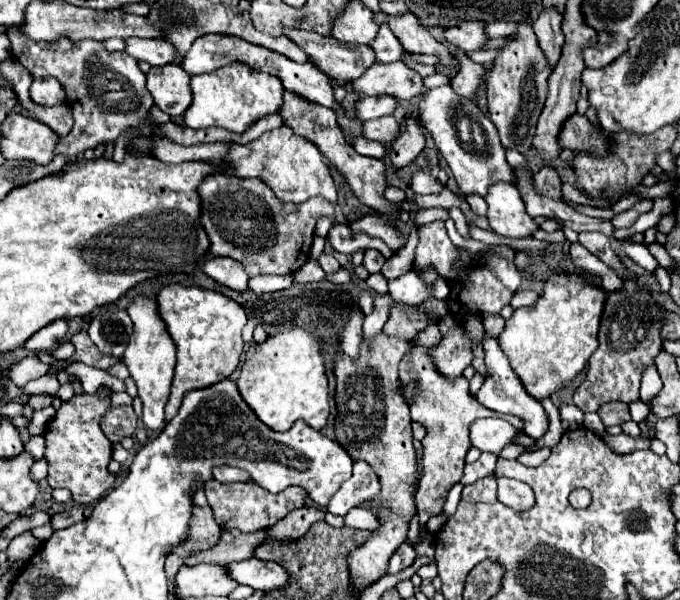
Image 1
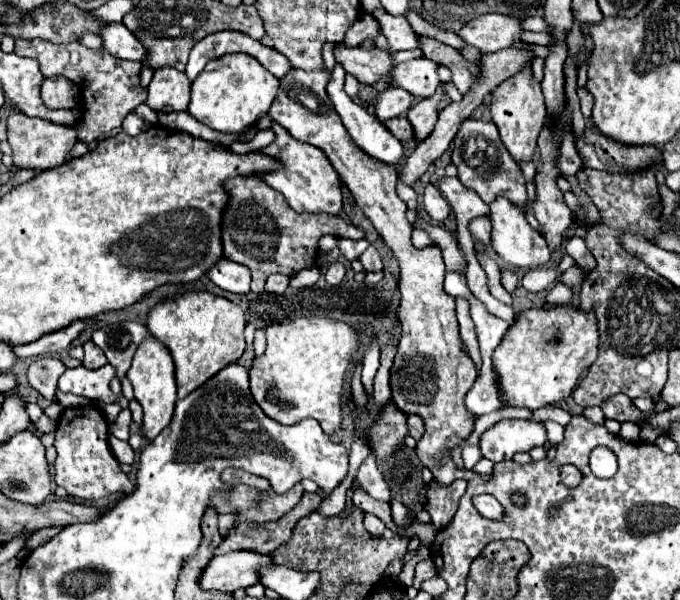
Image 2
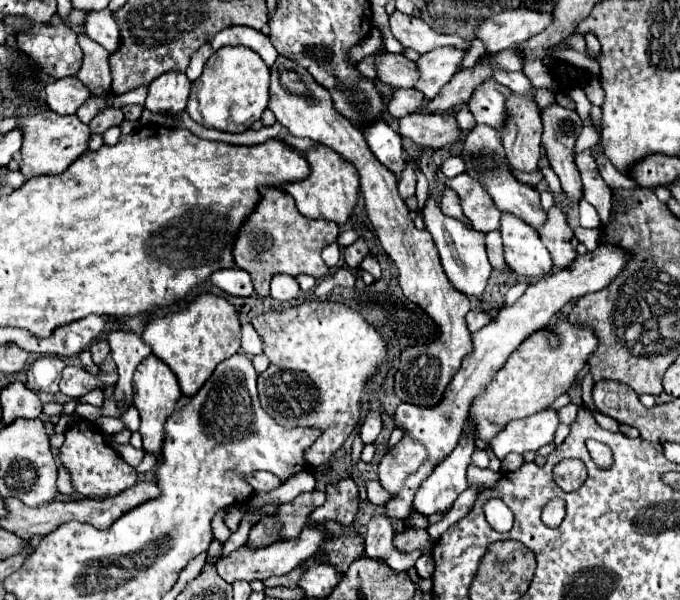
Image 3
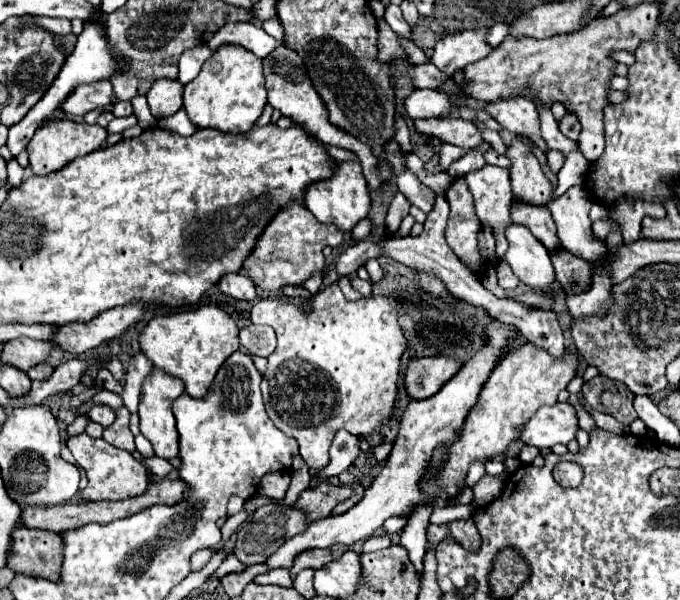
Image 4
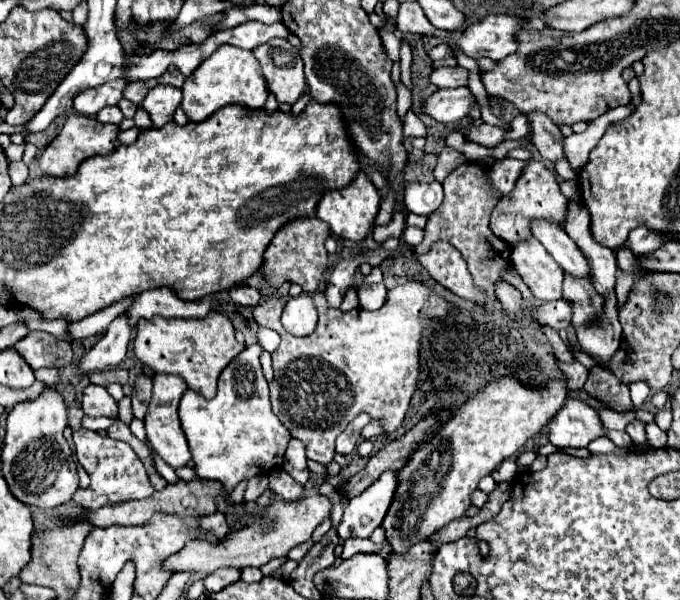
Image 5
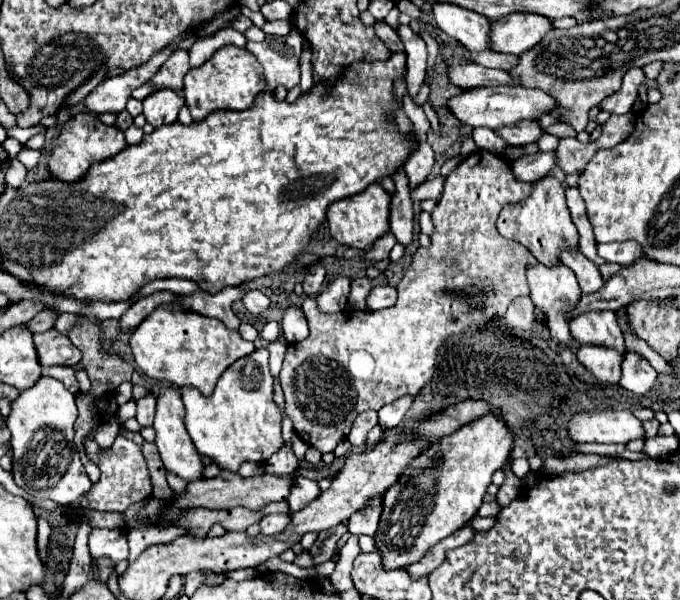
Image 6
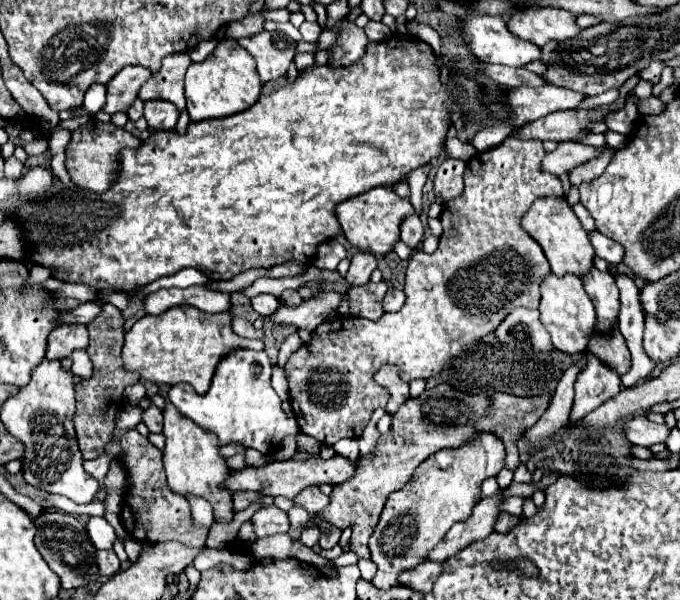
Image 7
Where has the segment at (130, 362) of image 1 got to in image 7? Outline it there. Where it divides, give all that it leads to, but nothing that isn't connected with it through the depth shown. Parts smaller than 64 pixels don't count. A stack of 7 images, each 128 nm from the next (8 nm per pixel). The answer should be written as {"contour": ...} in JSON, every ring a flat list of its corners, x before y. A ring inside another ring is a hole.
{"contour":[[166,402,166,408,162,410,164,414,164,430,162,434,166,436,166,446,162,450,162,460,164,460,164,470,168,476,168,486,186,496,186,494,196,494,206,498,212,508,214,508,214,518,218,522,230,522,234,512,232,512,232,498,230,494,222,488,226,476,230,476,230,470,226,466,226,460,220,458,218,454,218,444,204,432,202,428,196,428,192,420,184,418,178,408,174,408,170,402]]}

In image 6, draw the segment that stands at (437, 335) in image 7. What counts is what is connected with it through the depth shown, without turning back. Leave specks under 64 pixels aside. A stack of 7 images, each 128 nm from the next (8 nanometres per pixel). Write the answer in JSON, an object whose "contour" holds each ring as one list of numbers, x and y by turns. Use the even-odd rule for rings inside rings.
{"contour":[[476,150,474,154,466,156,460,166,456,168,456,172,450,172,450,176,444,180,444,192,442,192,442,198,440,202,436,204,436,208,432,210,432,222,434,222,434,232,430,236,430,246,428,248,418,248,416,254,414,254,414,260,412,260,412,266,406,270,402,282,398,284,398,300,394,306,390,308,384,308,384,310,376,310,376,312,362,312,362,310,344,310,344,312,336,312,336,314,326,314,326,312,320,312,318,306,316,306,316,298,306,298,304,304,302,304,302,310,308,318,308,324,310,324,310,336,302,342,296,342,296,344,288,344,288,350,286,350,286,356,284,356,284,362,282,362,282,370,280,370,280,382,282,382,282,390,284,390,284,402,286,402,286,416,292,420,294,424,294,432,312,448,320,450,322,454,326,452,332,452,336,448,336,444,340,440,346,438,346,434,350,432,350,426,354,422,354,418,372,408,372,410,380,410,384,404,390,404,402,396,416,396,422,386,426,382,430,382,432,378,432,372,434,372,434,362,436,362,436,348,440,348,442,340,450,334,456,334,456,332,464,332,464,328,468,328,470,324,480,324,484,320,490,320,494,316,504,316,510,300,514,300,516,296,528,296,528,282,526,282,526,266,528,264,536,264,536,258,530,256,528,248,524,248,520,242,514,242,514,240,504,240,498,230,496,230,496,216,500,214,500,208,504,204,516,204,516,200,524,200,530,192,532,184,524,184,524,182,516,182,516,178,512,176,512,170,506,162,502,162,502,156,496,156,496,154,490,154,490,152,484,152,484,150]]}

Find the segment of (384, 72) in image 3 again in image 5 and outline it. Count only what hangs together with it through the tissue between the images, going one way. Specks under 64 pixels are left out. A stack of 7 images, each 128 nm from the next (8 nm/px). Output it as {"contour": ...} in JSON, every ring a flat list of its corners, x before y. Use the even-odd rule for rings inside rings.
{"contour":[[436,68,430,72,430,82,436,88,468,86,468,72,464,68]]}

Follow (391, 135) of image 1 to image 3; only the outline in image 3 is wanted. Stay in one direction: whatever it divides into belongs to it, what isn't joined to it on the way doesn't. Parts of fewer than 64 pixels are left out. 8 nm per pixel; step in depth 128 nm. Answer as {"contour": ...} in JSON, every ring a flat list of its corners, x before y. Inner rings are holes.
{"contour":[[420,112,402,116,398,120,398,132,402,138,422,146,422,148,444,148,454,144,460,136,456,118,450,114,432,114,424,116]]}

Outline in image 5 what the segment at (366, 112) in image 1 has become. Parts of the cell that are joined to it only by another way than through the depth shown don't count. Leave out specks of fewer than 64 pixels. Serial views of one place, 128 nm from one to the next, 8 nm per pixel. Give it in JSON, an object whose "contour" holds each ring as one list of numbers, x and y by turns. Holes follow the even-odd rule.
{"contour":[[470,88,436,90,422,102,422,114,434,118,442,124,456,124,468,116,468,108,476,102],[468,98,468,100,466,100]]}

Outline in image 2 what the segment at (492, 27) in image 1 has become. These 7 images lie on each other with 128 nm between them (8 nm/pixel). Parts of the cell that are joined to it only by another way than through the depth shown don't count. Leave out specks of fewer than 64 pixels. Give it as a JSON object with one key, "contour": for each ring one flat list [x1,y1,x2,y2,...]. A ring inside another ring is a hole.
{"contour":[[526,18,520,22,522,30,532,30,532,32,546,32,546,24,542,18]]}

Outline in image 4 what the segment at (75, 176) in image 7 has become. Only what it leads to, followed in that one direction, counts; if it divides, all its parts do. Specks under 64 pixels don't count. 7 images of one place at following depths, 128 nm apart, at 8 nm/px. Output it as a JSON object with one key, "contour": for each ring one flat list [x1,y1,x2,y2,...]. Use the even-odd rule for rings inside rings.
{"contour":[[56,116,56,118,48,118,40,128,38,132,32,136,32,140,28,142,26,150,28,150,28,160,30,160,30,168,34,174,38,176,46,176,46,174,52,174,60,168,64,168,68,162,72,162,74,158,78,156,84,156,84,154,90,154,98,148,104,146,106,142,106,130,98,124,90,126,86,122,80,122,80,120,70,120,70,118,64,118,64,116]]}

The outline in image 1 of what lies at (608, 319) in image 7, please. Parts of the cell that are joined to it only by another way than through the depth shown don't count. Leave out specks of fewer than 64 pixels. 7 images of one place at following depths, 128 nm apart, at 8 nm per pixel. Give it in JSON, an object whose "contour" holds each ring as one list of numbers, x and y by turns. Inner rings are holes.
{"contour":[[450,84,426,90,418,102,418,120,432,136,436,148,440,150,440,156,448,162,462,194,476,192,480,196,486,196,494,180,514,184,514,174,506,162,498,130,474,100,458,96]]}

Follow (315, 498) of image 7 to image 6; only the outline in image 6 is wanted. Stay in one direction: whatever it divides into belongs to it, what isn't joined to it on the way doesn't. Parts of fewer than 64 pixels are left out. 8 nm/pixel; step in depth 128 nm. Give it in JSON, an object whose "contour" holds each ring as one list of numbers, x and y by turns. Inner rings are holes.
{"contour":[[296,474,296,480,292,482,292,488,290,488,290,496,288,496,288,504,290,504,290,510,296,512,300,508,304,508,304,504,308,504,308,500,314,500,316,496,320,496,320,488,314,480,308,480,300,474]]}

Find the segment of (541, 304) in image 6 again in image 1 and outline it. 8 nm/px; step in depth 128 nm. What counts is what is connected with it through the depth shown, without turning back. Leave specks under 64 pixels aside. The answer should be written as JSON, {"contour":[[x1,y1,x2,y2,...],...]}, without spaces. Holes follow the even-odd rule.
{"contour":[[492,184,484,200,488,204,488,222,496,234,506,238,526,238,538,230,534,218,526,214,522,196,514,184]]}

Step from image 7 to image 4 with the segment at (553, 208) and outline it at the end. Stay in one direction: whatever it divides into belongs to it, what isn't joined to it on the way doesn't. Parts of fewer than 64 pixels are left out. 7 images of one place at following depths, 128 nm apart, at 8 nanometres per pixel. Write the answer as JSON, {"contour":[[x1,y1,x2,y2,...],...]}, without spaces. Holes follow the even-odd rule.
{"contour":[[518,136,508,146,506,156,512,162,512,194,524,202,546,206,552,200,552,184,544,176,542,166,532,152,532,140]]}

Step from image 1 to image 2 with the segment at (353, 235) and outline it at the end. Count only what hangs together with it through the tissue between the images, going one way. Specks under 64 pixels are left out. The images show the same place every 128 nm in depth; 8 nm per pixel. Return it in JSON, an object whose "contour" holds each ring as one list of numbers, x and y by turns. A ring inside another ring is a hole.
{"contour":[[338,238,338,248,340,248,340,252,342,252,348,260,354,260,354,258,358,258,358,256,368,248,368,240]]}

